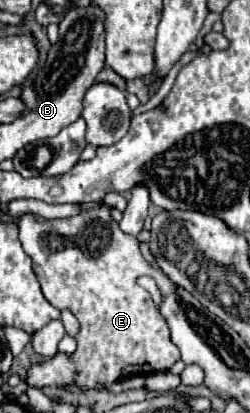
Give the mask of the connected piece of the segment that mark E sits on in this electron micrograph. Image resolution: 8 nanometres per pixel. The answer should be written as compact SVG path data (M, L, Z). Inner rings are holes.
M104 201L80 203L80 213L66 219L44 219L34 213L24 213L18 219L18 229L20 229L20 241L24 245L24 251L30 253L34 261L34 273L42 285L44 297L56 309L70 309L82 325L76 337L78 351L74 355L58 353L54 359L30 367L26 377L26 383L30 387L76 383L86 389L100 389L106 383L130 375L150 375L156 371L168 371L180 359L180 351L170 341L168 323L156 309L148 291L142 289L136 283L136 279L140 275L154 277L160 289L164 291L164 295L174 291L176 285L162 271L150 267L144 261L138 249L138 239L120 229L120 225L110 215L110 207Z

